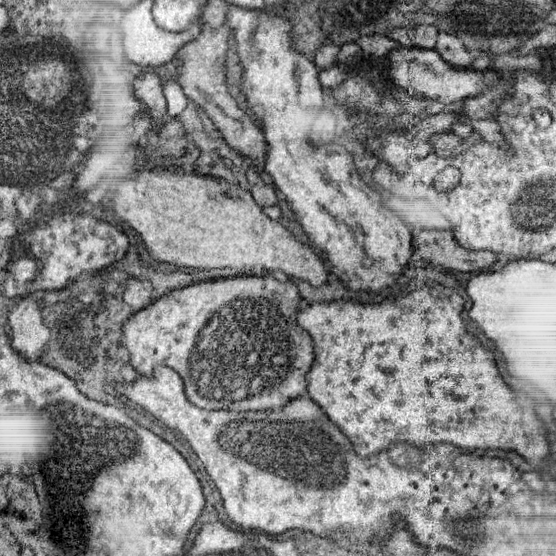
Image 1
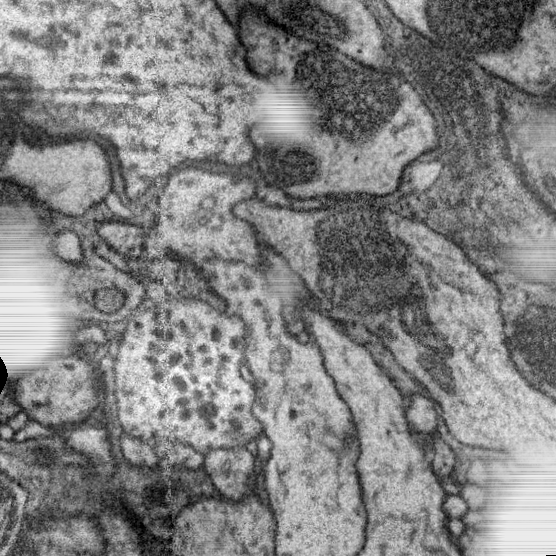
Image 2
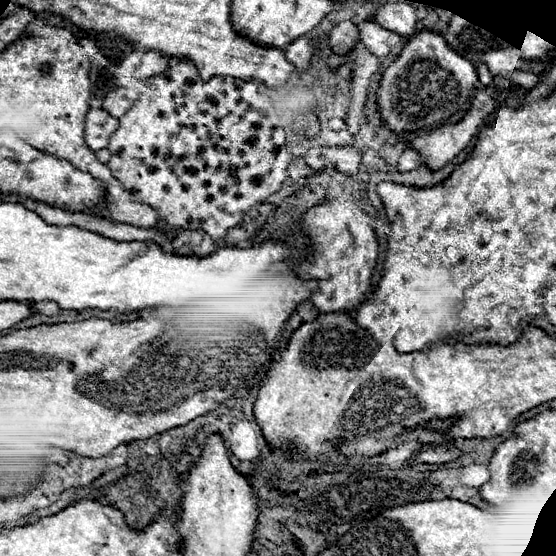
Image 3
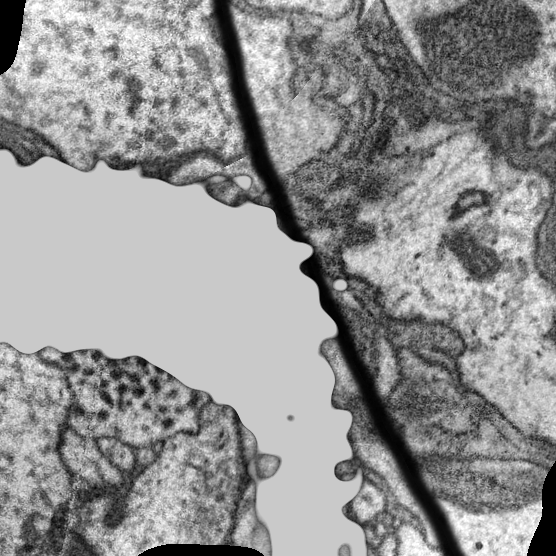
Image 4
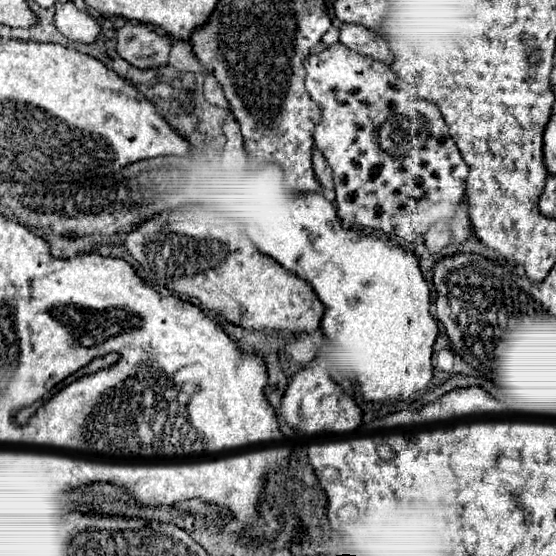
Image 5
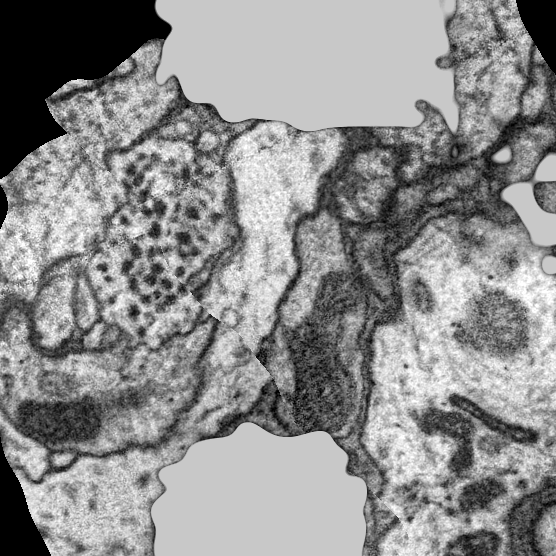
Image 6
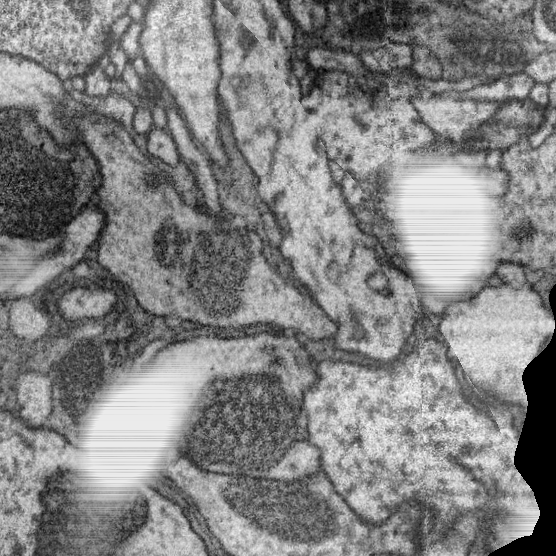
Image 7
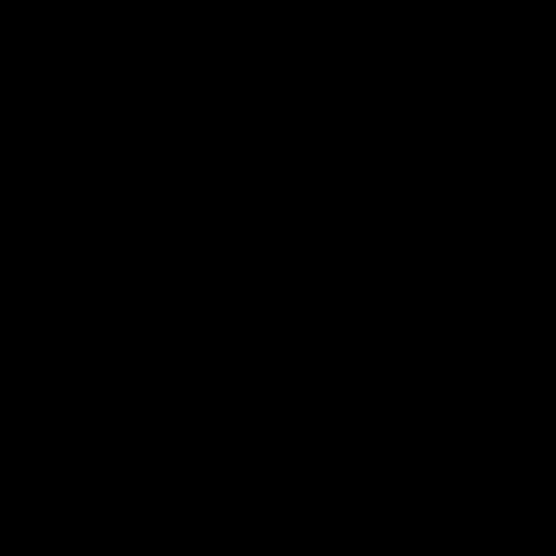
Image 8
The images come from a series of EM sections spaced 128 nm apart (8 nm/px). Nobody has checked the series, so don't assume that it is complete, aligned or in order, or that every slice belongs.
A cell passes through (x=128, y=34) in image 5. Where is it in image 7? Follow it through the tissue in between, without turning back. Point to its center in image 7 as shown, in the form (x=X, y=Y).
(x=161, y=146)

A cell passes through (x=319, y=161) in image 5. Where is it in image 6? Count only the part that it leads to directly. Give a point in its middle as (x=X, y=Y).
(x=198, y=280)

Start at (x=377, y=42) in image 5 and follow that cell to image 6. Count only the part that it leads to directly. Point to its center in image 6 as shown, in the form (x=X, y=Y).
(x=87, y=311)

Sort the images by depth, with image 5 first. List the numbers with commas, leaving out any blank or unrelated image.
5, 6, 4, 3, 2, 7, 1

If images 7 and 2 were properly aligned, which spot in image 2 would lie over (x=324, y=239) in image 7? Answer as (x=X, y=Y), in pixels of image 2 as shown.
(x=254, y=295)

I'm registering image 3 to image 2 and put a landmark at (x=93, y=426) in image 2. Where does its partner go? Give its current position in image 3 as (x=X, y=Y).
(x=209, y=37)

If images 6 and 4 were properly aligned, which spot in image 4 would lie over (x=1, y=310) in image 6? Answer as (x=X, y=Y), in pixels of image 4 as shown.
(x=78, y=533)

